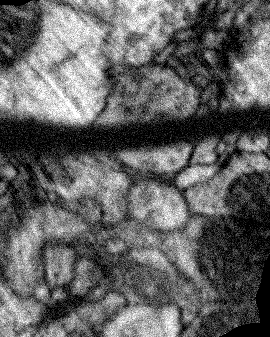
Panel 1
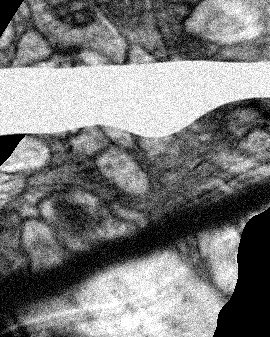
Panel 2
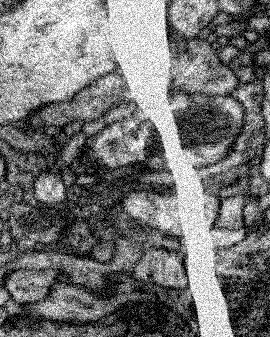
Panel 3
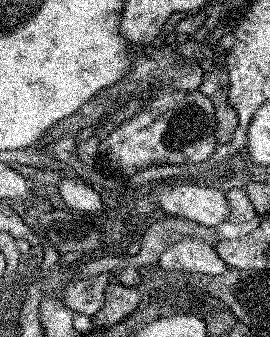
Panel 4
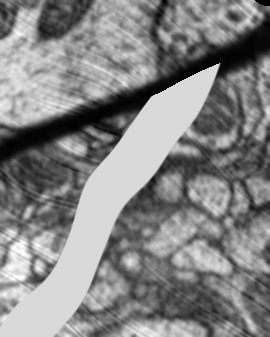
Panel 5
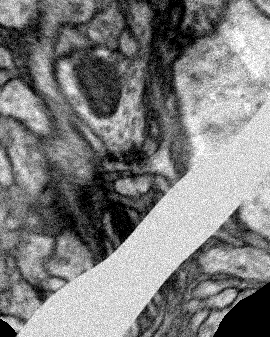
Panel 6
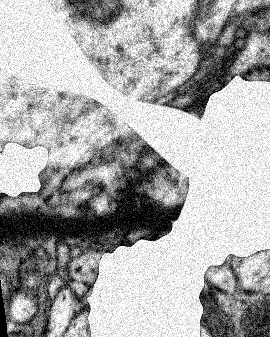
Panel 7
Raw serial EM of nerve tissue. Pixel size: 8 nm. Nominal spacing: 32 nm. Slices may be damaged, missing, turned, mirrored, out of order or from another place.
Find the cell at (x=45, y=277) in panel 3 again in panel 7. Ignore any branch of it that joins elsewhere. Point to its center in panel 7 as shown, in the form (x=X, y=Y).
(x=87, y=266)

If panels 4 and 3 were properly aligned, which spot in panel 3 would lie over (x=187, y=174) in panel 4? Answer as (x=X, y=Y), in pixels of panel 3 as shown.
(x=164, y=183)

